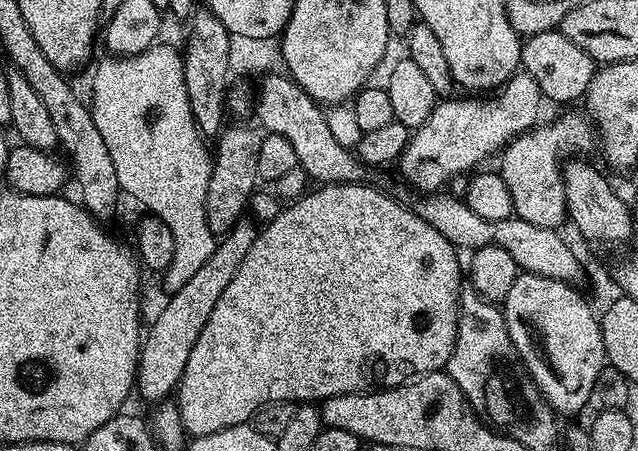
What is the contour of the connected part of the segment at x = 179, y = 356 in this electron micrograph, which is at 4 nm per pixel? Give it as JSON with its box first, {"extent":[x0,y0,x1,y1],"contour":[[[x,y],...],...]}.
{"extent":[134,217,257,404],"contour":[[[245,217],[235,223],[227,235],[217,242],[210,261],[206,261],[206,265],[202,265],[202,269],[198,269],[198,273],[194,273],[186,285],[182,285],[182,289],[171,292],[167,296],[168,304],[157,313],[156,320],[149,327],[147,324],[140,345],[140,362],[136,364],[134,384],[138,395],[140,391],[146,402],[159,404],[179,388],[186,361],[190,361],[190,349],[194,349],[194,341],[198,341],[198,333],[202,333],[206,321],[210,321],[210,313],[214,313],[214,305],[218,305],[218,297],[222,297],[226,285],[234,281],[238,265],[246,261],[246,253],[250,253],[250,245],[254,245],[257,234],[257,224],[251,218]]]}

